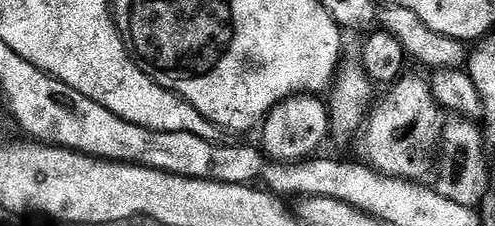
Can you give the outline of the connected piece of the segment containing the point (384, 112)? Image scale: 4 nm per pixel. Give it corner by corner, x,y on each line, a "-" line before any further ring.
411,75
400,78
390,84
389,92
379,104
370,108
361,127
363,140
359,151
363,154
362,162
372,172
380,176
391,171
389,179
425,185
435,180
435,169
443,147
443,128
445,115
439,103
433,97
431,84
426,78

